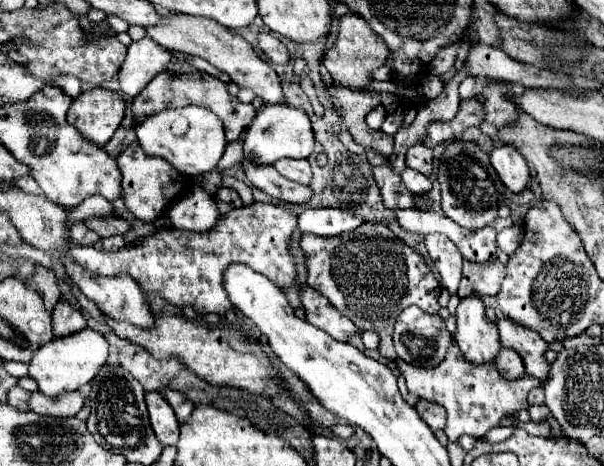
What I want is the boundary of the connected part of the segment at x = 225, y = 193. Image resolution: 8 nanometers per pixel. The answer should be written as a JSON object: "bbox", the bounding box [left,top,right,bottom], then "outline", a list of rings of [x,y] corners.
{"bbox":[216,187,242,207],"outline":[[[220,187],[220,189],[216,191],[216,197],[218,197],[220,201],[224,201],[224,203],[232,205],[232,207],[242,207],[242,199],[240,199],[240,195],[238,195],[234,189]]]}

